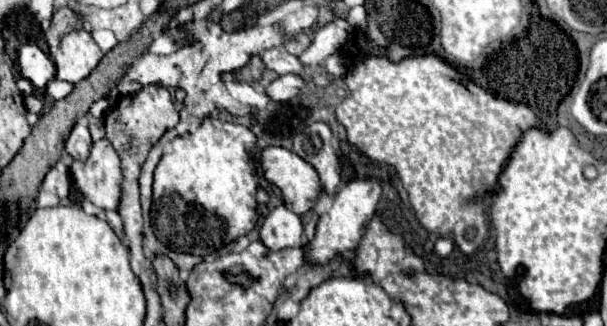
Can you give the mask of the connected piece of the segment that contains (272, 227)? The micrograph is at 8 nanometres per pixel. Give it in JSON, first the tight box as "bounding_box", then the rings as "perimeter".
{"bounding_box":[259,205,303,251],"perimeter":[[[279,205],[271,209],[271,213],[265,217],[259,235],[261,241],[273,251],[281,251],[287,247],[301,247],[303,235],[301,217],[289,211],[285,205]]]}

